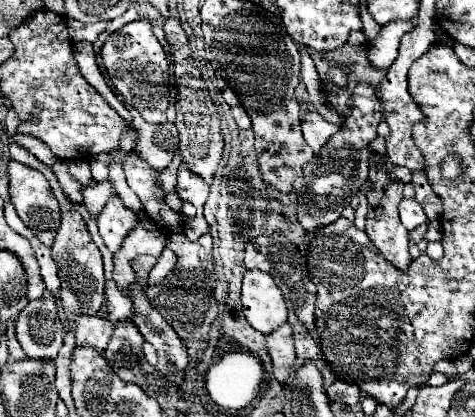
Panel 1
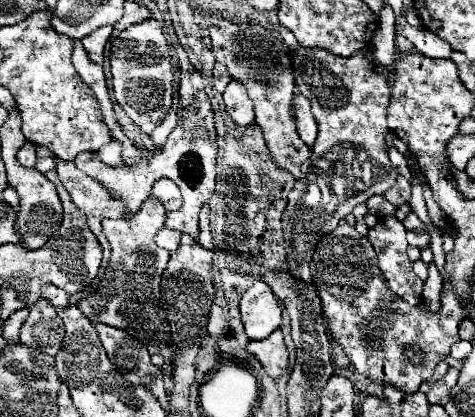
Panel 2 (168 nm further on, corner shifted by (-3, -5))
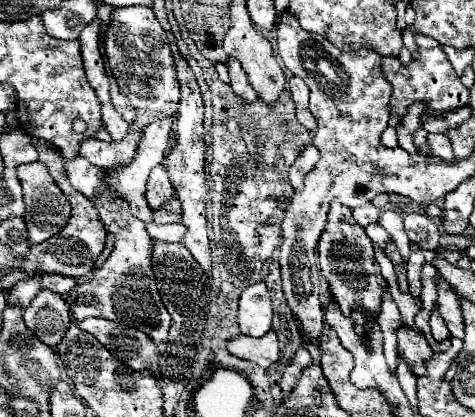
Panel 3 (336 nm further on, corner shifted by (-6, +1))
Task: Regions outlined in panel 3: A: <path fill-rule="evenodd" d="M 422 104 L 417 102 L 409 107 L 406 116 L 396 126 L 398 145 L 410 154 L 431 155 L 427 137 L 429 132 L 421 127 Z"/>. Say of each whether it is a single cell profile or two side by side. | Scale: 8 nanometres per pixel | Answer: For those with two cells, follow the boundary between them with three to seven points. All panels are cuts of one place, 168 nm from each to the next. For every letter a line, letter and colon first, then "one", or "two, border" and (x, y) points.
A: two, border (421, 127), (412, 134), (412, 139), (419, 152)

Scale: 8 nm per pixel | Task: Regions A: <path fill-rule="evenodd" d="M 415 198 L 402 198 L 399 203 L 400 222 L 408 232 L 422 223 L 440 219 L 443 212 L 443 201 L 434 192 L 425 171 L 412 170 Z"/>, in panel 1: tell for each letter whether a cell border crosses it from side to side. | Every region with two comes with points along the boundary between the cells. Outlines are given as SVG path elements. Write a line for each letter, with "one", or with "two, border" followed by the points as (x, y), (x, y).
A: two, border (415, 197), (422, 206), (423, 213), (428, 221)

